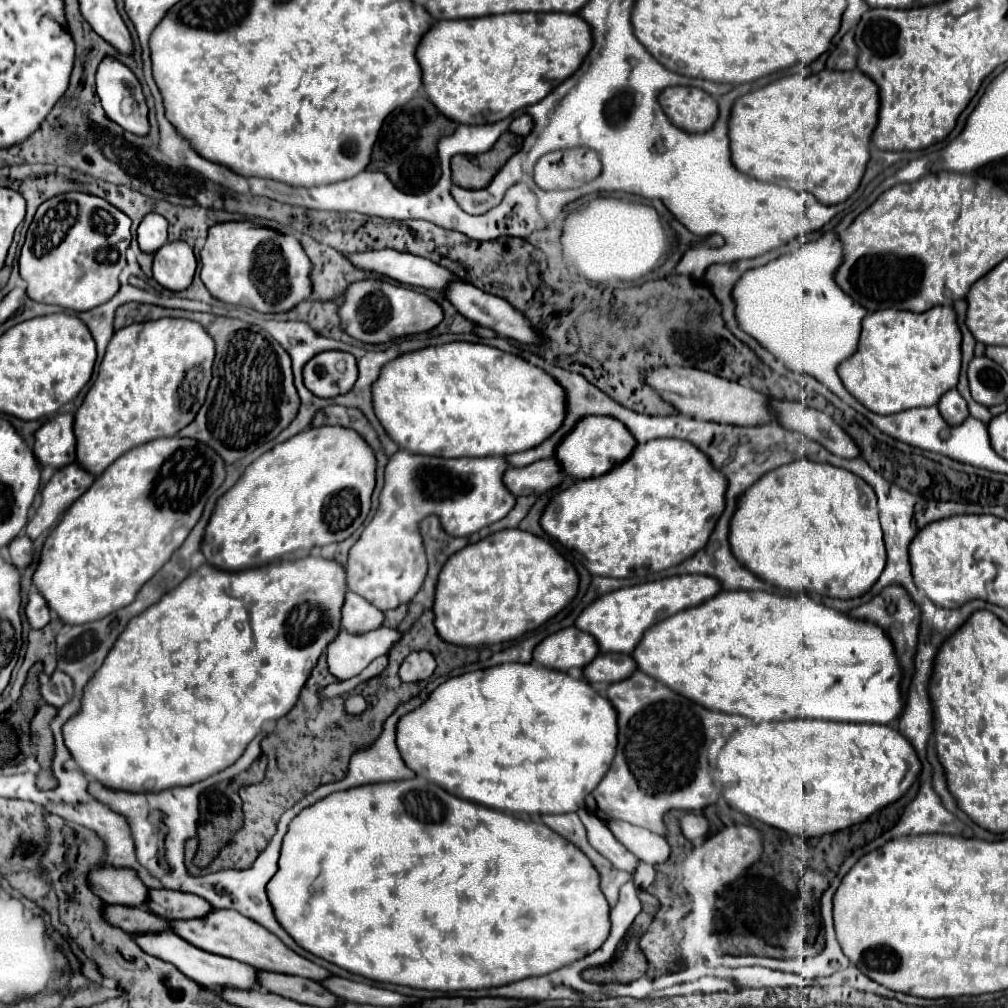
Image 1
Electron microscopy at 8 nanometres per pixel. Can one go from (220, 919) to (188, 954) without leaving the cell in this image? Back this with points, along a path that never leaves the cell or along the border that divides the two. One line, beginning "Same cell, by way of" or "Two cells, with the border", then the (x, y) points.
Two cells, with the border (173, 930), (178, 937), (185, 939), (188, 943), (198, 947), (198, 949), (224, 957)

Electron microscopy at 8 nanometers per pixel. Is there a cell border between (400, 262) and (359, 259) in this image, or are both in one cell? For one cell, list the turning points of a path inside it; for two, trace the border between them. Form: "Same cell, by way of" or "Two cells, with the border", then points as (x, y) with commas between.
Same cell, by way of (379, 261)

